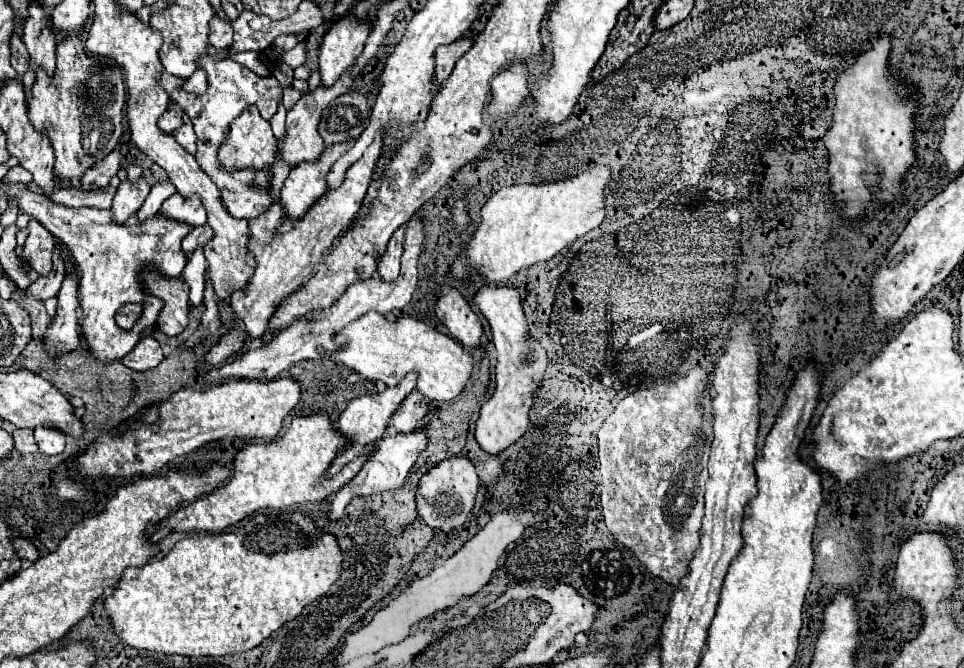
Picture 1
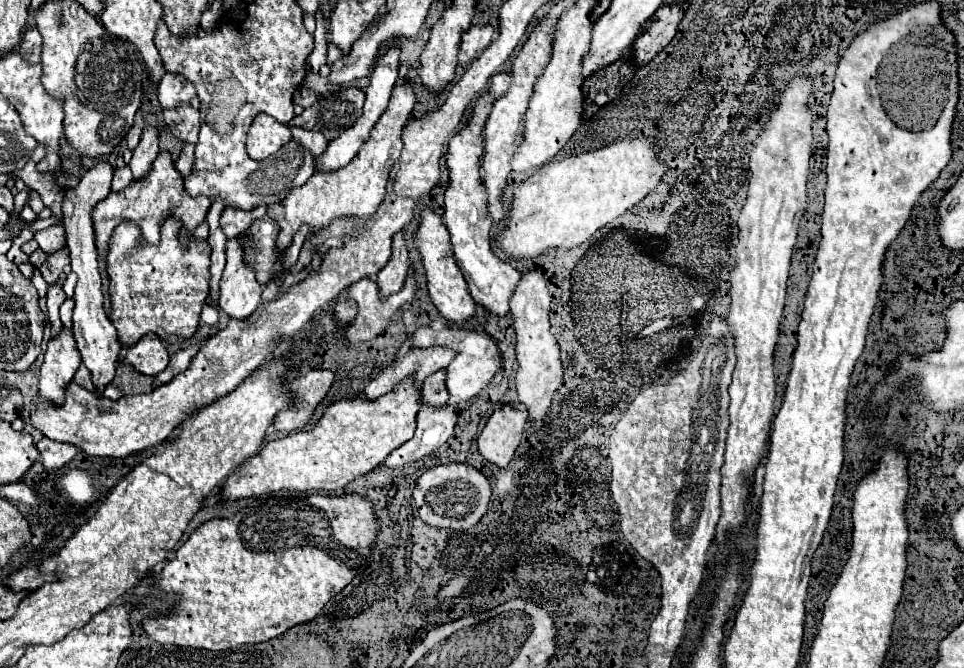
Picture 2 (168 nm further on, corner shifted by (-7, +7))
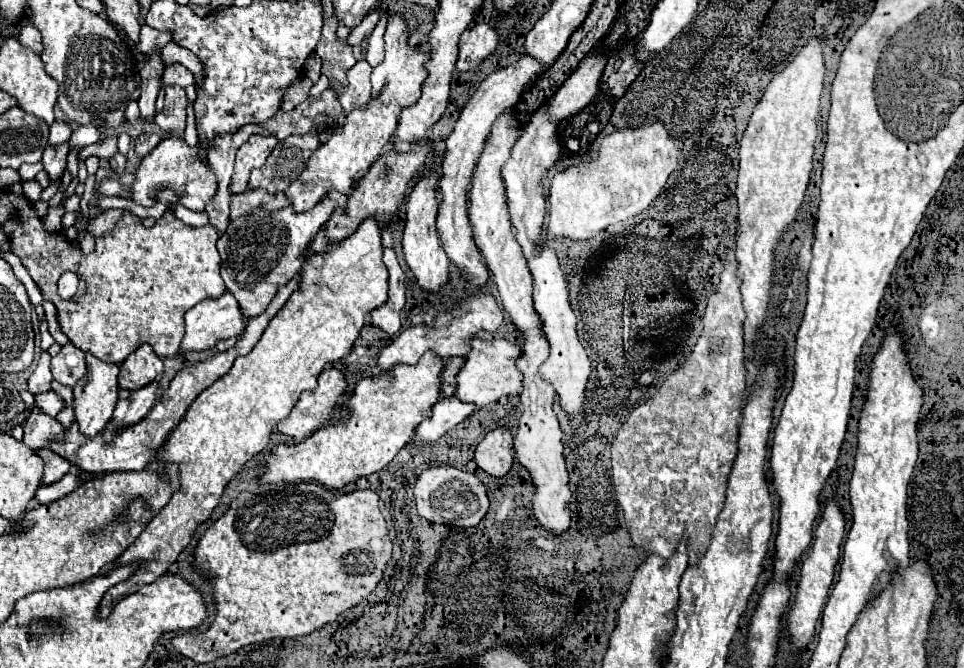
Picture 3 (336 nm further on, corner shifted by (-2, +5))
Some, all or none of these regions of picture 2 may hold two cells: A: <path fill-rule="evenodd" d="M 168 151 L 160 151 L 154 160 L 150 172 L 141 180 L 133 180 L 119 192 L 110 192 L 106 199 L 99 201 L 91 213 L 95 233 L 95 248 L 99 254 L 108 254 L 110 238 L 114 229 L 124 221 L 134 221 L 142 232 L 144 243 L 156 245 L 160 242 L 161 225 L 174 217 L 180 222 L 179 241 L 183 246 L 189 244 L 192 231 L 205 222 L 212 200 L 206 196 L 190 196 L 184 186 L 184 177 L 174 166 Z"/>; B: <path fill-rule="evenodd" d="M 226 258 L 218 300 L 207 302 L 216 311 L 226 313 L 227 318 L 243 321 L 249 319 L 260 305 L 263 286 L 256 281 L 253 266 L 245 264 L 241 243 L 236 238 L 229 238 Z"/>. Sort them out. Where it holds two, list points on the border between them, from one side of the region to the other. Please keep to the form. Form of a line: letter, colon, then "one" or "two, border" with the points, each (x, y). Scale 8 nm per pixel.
A: one
B: one

